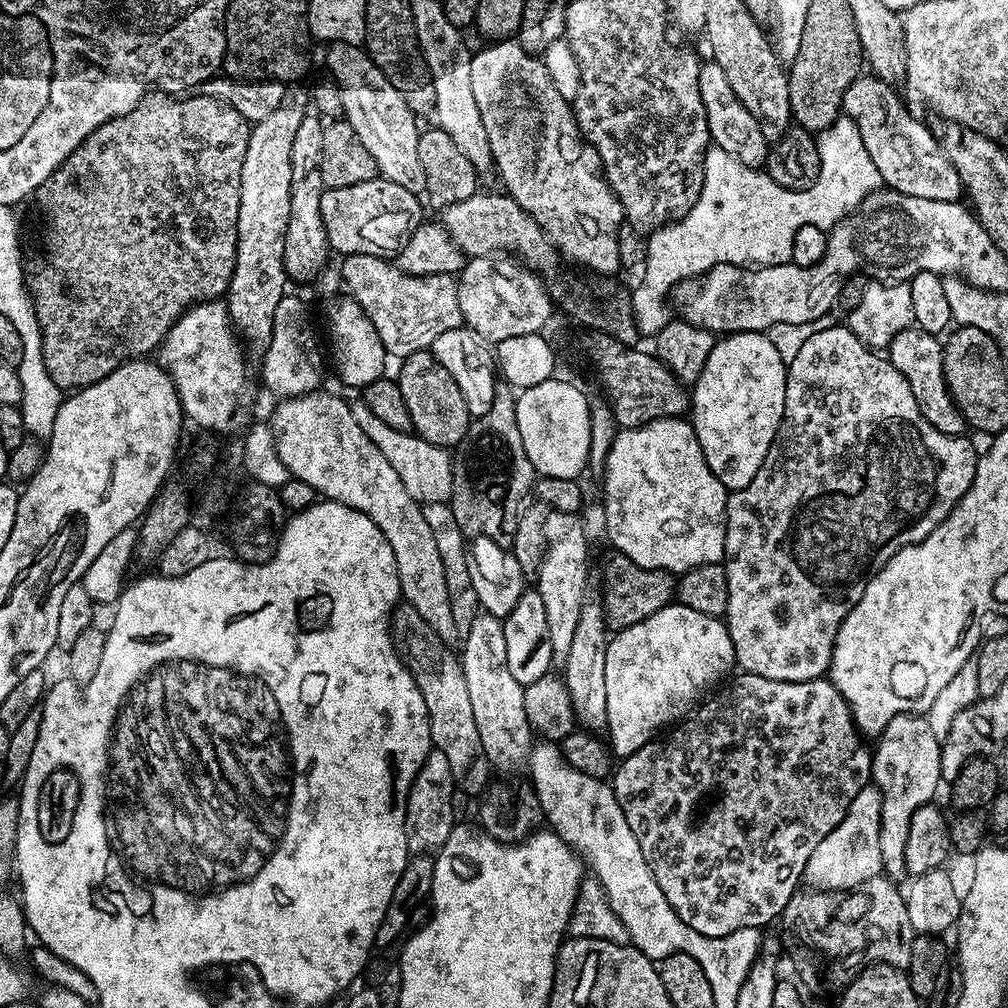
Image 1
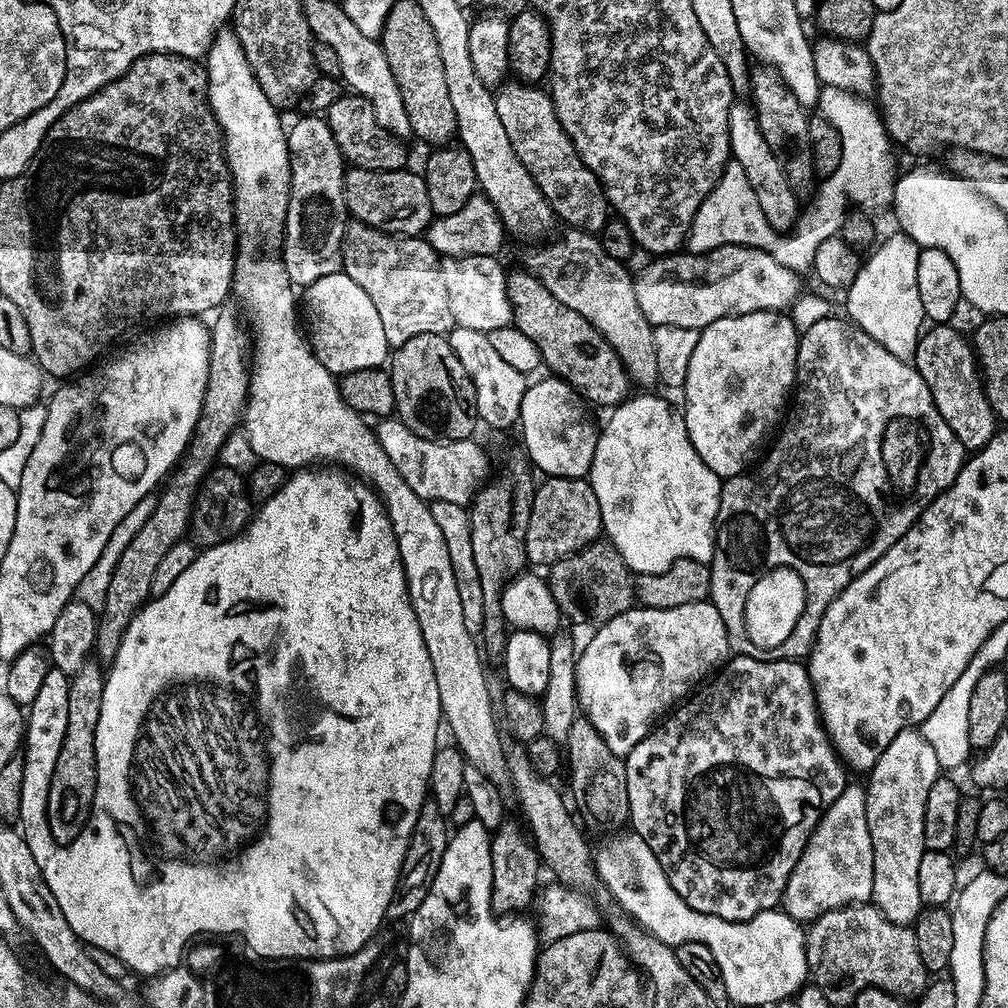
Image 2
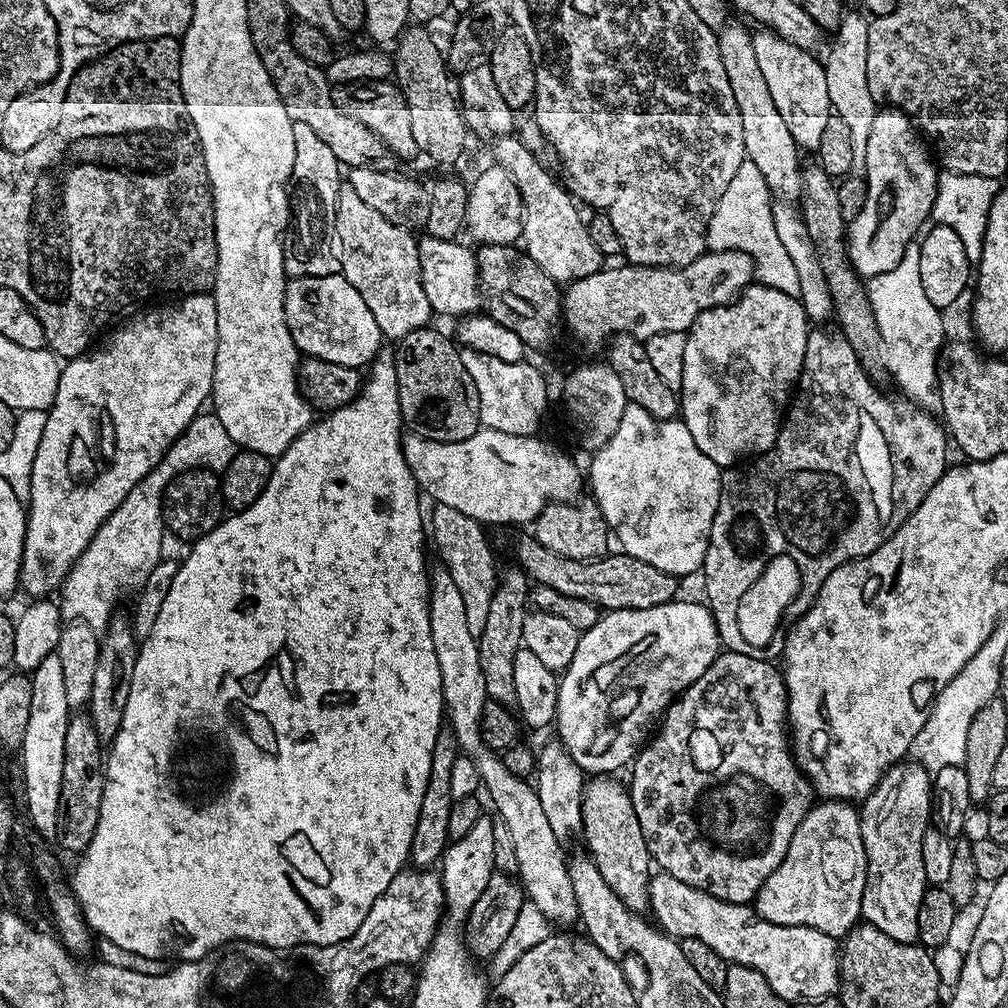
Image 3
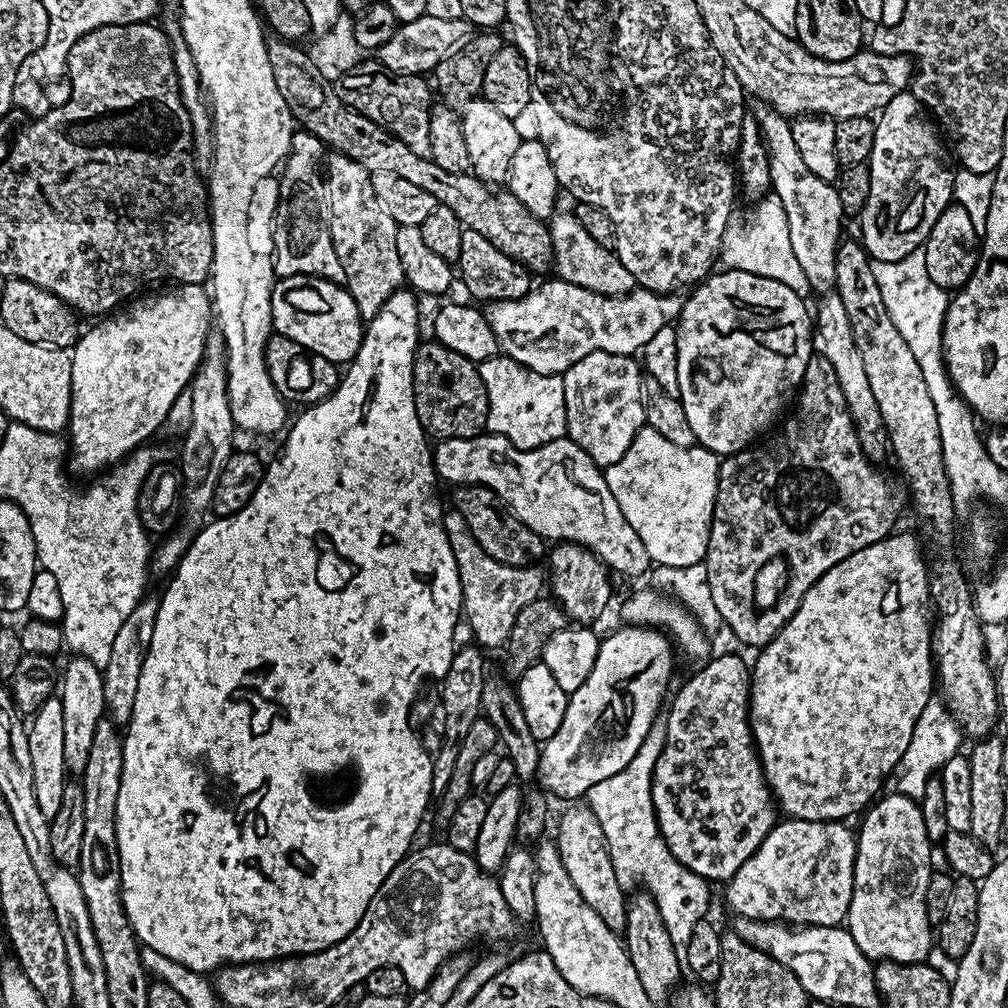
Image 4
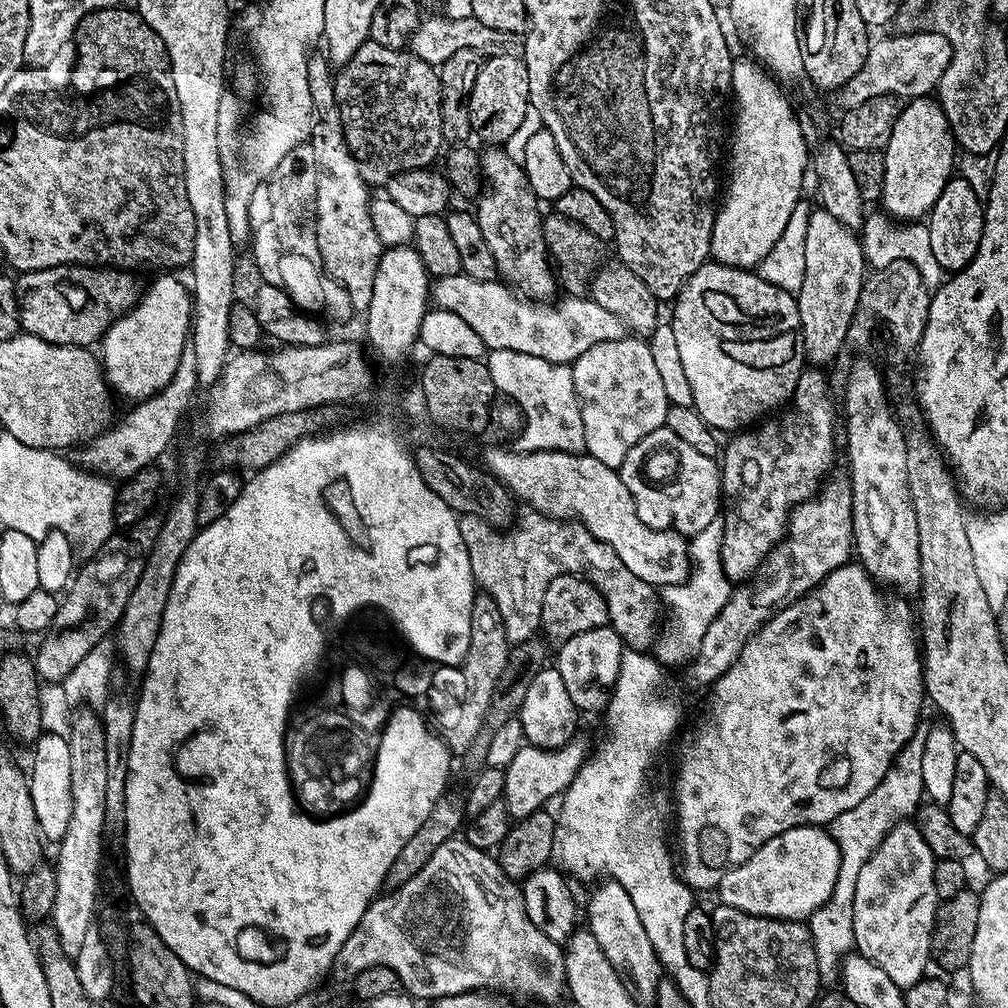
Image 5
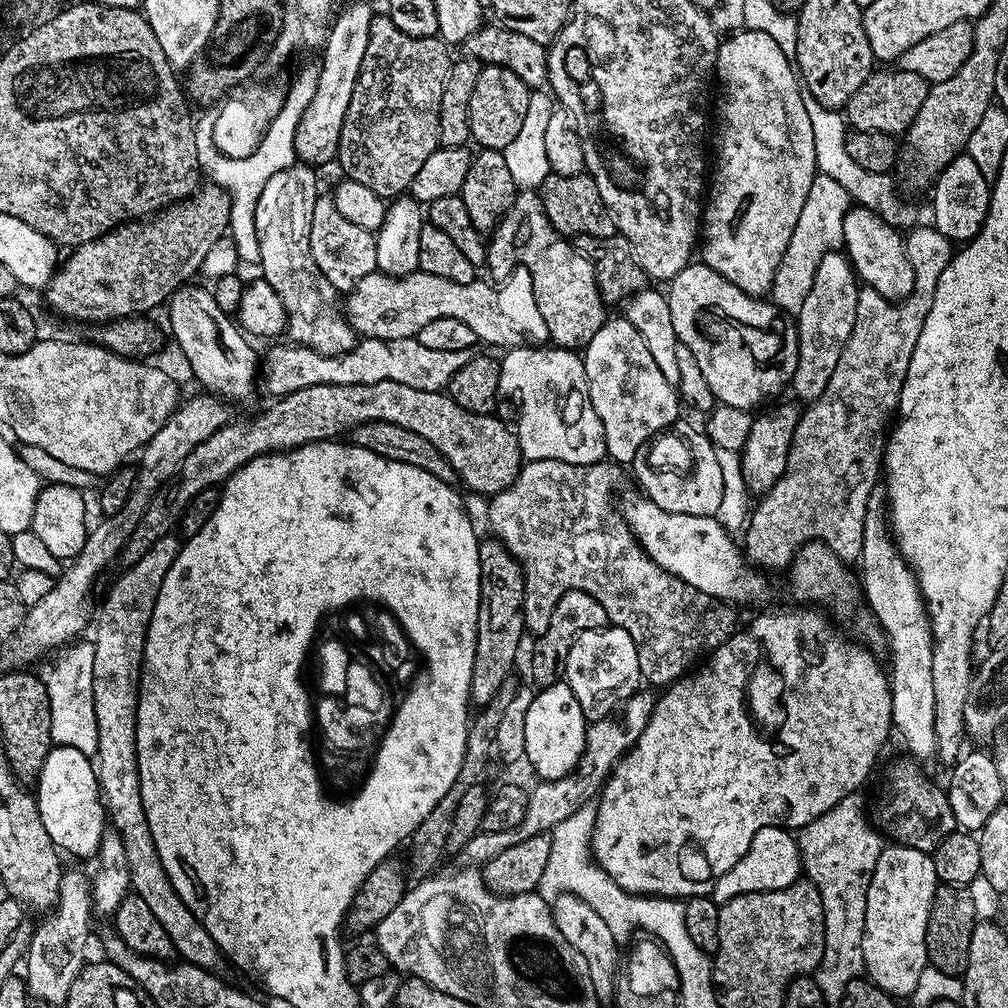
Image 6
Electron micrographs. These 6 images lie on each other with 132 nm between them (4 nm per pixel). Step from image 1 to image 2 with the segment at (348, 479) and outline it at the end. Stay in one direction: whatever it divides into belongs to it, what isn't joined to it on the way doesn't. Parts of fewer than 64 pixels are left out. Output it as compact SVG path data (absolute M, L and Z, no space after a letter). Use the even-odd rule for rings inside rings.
M221 30L216 33L216 36L212 39L212 45L210 46L210 50L206 57L206 67L208 70L208 105L212 107L214 118L218 122L221 132L224 133L224 157L228 159L228 172L232 175L232 203L234 205L234 223L236 226L236 235L238 237L236 270L234 273L234 296L237 296L237 298L240 299L241 305L239 304L239 307L242 309L242 312L242 307L244 307L245 313L243 312L243 315L246 317L247 323L250 325L251 335L254 337L254 351L250 357L248 405L244 407L244 418L242 421L244 437L248 439L250 446L254 446L254 454L257 458L263 461L263 463L277 464L278 466L285 468L285 470L304 470L309 466L316 466L321 462L324 462L320 460L329 460L329 462L332 463L329 465L339 466L341 469L347 470L351 475L363 480L364 483L369 485L372 491L380 497L384 505L384 513L388 515L390 522L392 523L394 538L398 542L398 554L402 558L402 566L404 567L404 573L406 574L406 582L408 583L408 597L414 606L414 614L418 618L418 626L422 630L422 642L430 654L430 666L434 666L434 678L438 682L440 714L443 723L446 725L446 732L449 732L449 734L453 736L454 739L452 740L454 741L455 746L460 749L465 761L467 761L471 767L482 770L482 774L486 774L486 778L490 778L494 783L501 786L507 785L509 783L508 757L506 755L505 743L500 742L500 734L496 726L496 720L498 724L497 713L496 716L492 713L492 700L494 700L494 694L488 689L489 677L487 674L484 674L484 666L480 662L482 652L478 647L477 637L470 630L466 630L466 621L462 619L462 602L458 598L458 582L454 582L454 566L450 566L450 553L446 550L446 541L442 539L442 530L438 526L438 522L434 522L434 514L432 513L429 501L423 500L421 496L414 494L414 490L410 490L406 478L402 478L402 474L398 474L398 466L394 466L394 462L390 462L390 458L386 458L386 450L382 450L382 446L378 442L375 431L370 427L370 424L368 428L367 422L369 423L369 421L365 419L361 413L356 412L350 406L346 406L346 402L340 393L337 377L333 376L330 370L326 370L326 366L322 366L322 362L318 362L318 358L312 352L309 341L302 335L301 325L300 328L296 325L296 316L298 320L298 296L297 293L296 296L292 293L292 291L294 291L294 285L290 277L286 274L286 266L284 265L283 259L281 259L277 253L276 256L272 253L272 247L279 249L284 242L284 219L288 213L288 195L290 194L290 178L292 177L292 167L290 166L290 158L288 157L288 138L286 135L286 128L285 125L280 125L280 116L276 113L279 112L277 105L272 104L270 98L266 98L262 86L258 86L258 80L254 78L254 74L246 62L246 56L242 50L242 46L238 42L235 31Z

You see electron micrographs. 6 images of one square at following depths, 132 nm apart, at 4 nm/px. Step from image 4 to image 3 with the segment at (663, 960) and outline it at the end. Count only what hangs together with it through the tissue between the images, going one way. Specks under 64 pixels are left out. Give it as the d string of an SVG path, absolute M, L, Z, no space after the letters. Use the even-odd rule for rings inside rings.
M596 774L584 785L582 802L582 837L588 842L587 853L598 866L598 874L606 878L606 886L622 898L631 912L649 911L648 895L654 875L654 861L642 838L642 826L638 826L638 814L634 814L634 802L629 789L624 788L608 774Z

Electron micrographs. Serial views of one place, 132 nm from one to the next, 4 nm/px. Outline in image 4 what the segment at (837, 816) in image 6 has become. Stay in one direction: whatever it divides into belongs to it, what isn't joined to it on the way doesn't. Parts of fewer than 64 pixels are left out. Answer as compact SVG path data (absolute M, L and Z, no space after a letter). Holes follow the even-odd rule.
M940 698L928 700L926 710L918 714L910 746L906 746L906 754L902 754L902 758L898 758L894 766L890 777L891 791L920 801L926 794L926 784L934 779L947 760L954 758L961 751L960 736L962 737L962 729L947 703Z

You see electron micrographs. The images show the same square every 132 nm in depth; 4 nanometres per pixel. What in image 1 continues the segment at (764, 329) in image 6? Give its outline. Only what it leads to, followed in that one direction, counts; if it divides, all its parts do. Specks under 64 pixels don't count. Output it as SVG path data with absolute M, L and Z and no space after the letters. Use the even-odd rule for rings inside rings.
M724 334L710 350L710 358L706 358L702 374L698 374L695 384L690 388L690 423L696 432L698 446L702 446L706 466L710 466L710 470L724 488L735 490L750 486L750 482L754 482L754 474L758 474L784 417L787 377L786 363L768 334Z

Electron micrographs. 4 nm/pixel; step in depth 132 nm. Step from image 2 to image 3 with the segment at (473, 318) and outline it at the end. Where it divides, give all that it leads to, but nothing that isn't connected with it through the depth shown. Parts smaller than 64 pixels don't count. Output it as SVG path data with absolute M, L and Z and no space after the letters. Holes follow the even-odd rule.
M424 234L418 240L418 262L422 274L422 290L426 290L426 299L430 302L433 313L439 316L456 316L463 318L473 315L481 307L482 297L480 295L480 279L476 269L475 251L456 240L443 240Z

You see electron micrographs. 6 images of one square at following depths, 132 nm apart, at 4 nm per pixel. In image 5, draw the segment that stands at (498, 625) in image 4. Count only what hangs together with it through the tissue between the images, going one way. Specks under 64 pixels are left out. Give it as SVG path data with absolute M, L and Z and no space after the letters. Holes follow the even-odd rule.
M531 510L525 513L515 526L507 530L493 528L474 514L459 517L462 542L466 542L466 554L470 554L473 581L498 602L509 645L533 639L541 631L540 615L546 586L564 572L583 576L602 594L602 598L606 598L608 624L625 645L636 650L651 645L654 639L652 627L662 611L657 589L642 582L642 578L634 578L634 574L622 566L611 546L594 538L583 524L573 519L559 521L555 516L544 516Z

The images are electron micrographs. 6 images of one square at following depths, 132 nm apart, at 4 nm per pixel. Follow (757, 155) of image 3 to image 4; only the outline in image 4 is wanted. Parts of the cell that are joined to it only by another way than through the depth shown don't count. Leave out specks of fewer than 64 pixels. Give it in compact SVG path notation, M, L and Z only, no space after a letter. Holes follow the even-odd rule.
M759 103L754 114L760 126L760 136L768 153L771 191L774 190L777 203L783 206L790 233L790 246L798 266L808 279L809 289L828 290L836 282L836 258L843 237L842 222L845 221L842 204L838 199L835 185L811 173L798 146L794 143L791 121L774 111L765 103Z

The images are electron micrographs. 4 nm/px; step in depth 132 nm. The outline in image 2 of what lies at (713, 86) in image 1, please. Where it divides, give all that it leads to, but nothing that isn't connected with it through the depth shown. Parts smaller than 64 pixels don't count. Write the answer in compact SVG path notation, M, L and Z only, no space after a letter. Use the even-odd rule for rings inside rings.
M733 103L728 119L728 141L732 151L731 159L742 170L746 170L746 178L750 181L750 190L754 190L754 198L758 198L758 206L766 218L766 222L775 232L781 234L792 230L796 225L798 207L796 208L797 189L786 178L781 157L766 146L766 138L762 138L762 130L758 130L756 113L747 103Z

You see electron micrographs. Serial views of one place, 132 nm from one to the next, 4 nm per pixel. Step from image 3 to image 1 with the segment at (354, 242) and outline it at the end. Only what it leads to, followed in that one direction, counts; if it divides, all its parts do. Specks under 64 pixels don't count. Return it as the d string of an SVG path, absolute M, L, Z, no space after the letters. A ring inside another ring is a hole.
M354 254L343 257L339 262L338 276L345 289L349 288L351 299L362 306L362 310L374 322L374 330L378 330L378 338L382 338L382 346L389 357L403 358L431 349L434 338L438 334L446 334L446 330L454 330L464 324L464 315L458 304L458 283L455 275L430 274L429 276L415 276L403 272L391 259L370 254Z

